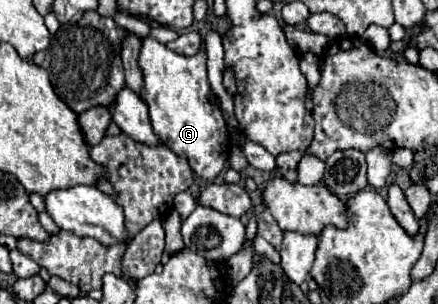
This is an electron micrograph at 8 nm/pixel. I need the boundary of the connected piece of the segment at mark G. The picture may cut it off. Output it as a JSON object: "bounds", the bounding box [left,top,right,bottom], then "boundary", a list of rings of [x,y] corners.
{"bounds":[138,35,230,181],"boundary":[[[148,35],[142,39],[138,67],[144,79],[142,99],[150,109],[150,123],[156,137],[176,155],[186,157],[200,179],[214,181],[230,157],[230,141],[218,99],[206,77],[204,51],[200,49],[196,55],[184,57]]]}

